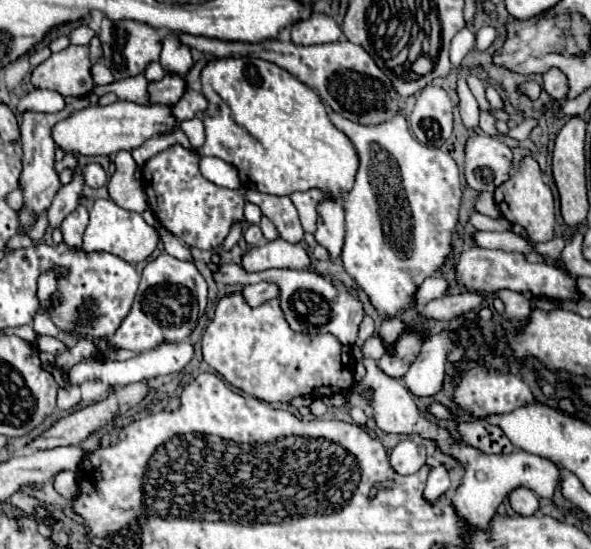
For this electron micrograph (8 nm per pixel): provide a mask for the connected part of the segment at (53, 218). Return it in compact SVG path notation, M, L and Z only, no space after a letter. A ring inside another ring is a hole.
M75 173L73 183L63 185L63 187L59 189L59 193L57 193L55 199L53 199L53 205L51 205L49 211L47 211L49 227L51 227L51 229L61 227L61 221L63 221L69 213L73 213L73 209L77 209L77 205L79 205L79 193L81 193L83 185L85 185L85 183L83 183L81 173Z

